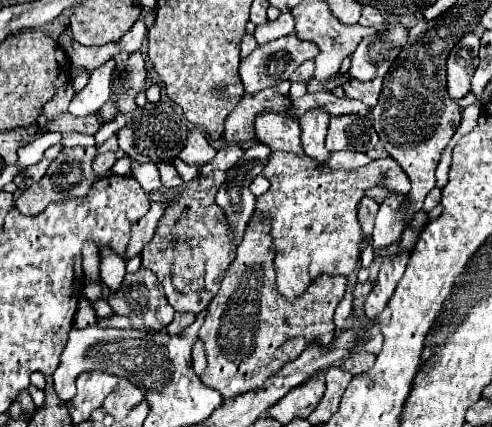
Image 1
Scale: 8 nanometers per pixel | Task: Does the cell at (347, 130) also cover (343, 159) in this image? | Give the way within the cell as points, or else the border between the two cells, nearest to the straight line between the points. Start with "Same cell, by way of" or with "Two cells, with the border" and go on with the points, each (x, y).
Two cells, with the border (331, 152), (350, 150), (353, 152), (367, 153)

